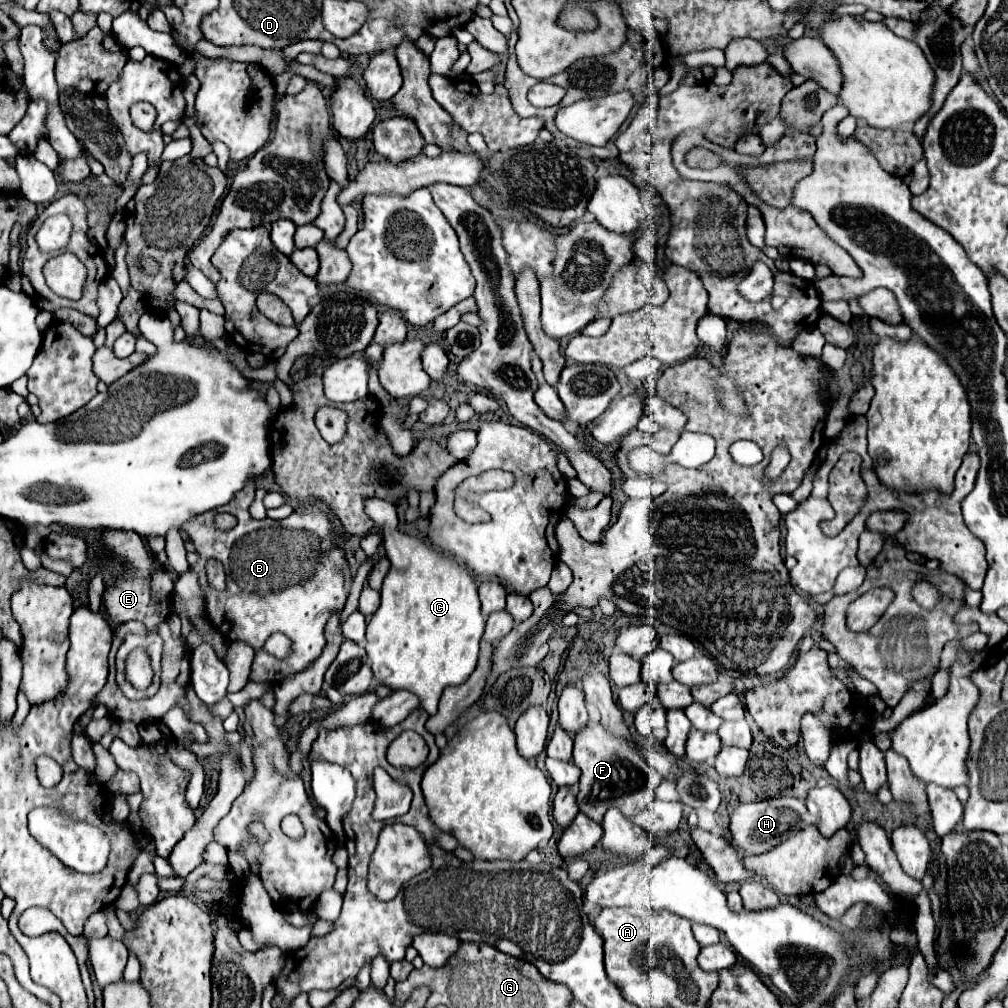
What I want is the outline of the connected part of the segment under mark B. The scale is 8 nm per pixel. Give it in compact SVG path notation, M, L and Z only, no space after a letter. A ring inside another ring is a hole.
M249 482L237 492L233 504L191 520L185 524L185 532L193 540L193 546L197 540L199 562L191 568L199 572L201 586L209 596L209 616L213 616L213 624L217 624L229 640L243 640L253 646L255 660L251 666L251 680L273 686L289 674L303 672L321 656L325 646L325 626L333 614L343 610L349 596L345 586L347 560L345 550L331 540L331 522L319 504L297 506L291 516L283 520L255 520L249 516L253 496L255 484ZM223 512L237 518L237 526L229 532L215 526L215 516ZM211 558L225 566L225 592L215 590L207 582L205 566ZM273 632L283 632L291 638L293 654L289 658L279 660L263 652L263 644Z

